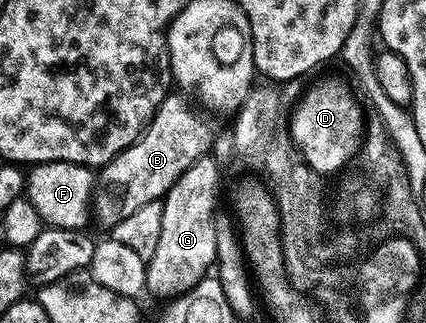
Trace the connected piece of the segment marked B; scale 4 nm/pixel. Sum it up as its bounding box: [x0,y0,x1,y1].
[90,93,211,228]

